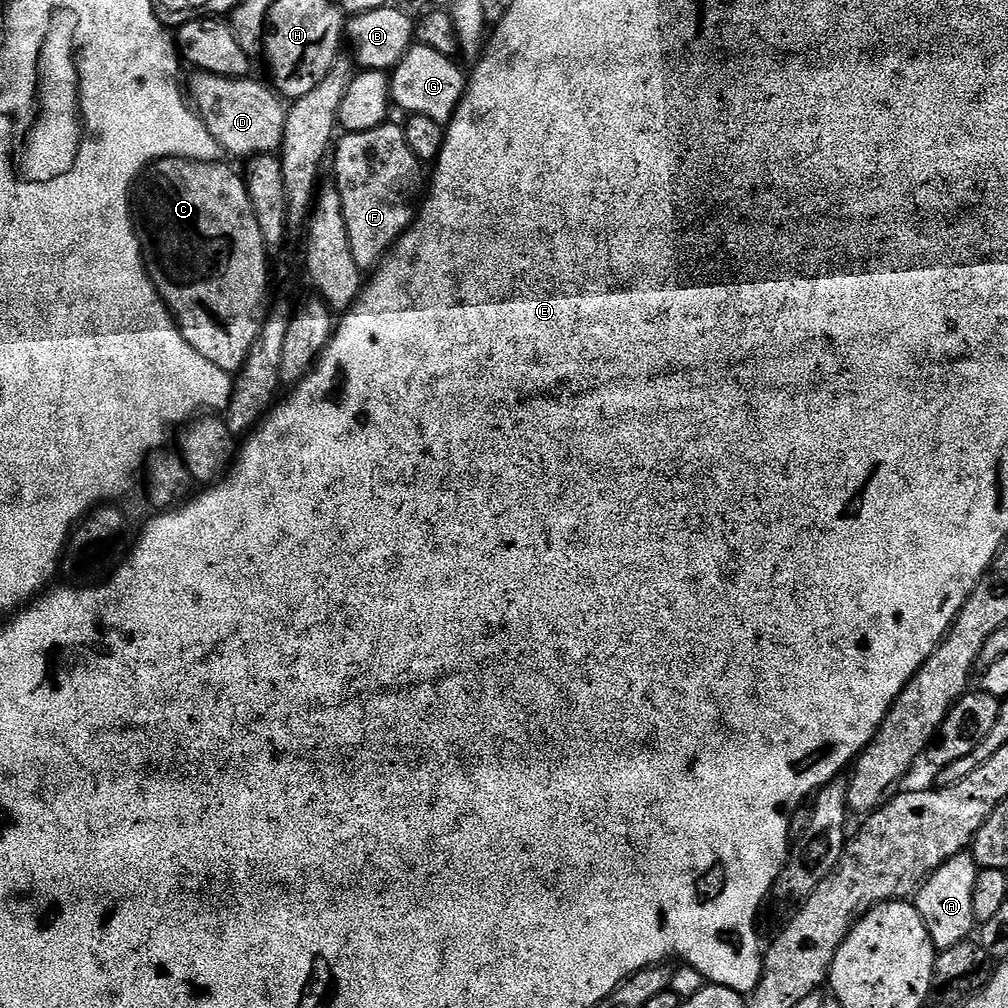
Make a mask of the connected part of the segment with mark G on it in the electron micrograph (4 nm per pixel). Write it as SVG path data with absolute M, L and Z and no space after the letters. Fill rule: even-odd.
M413 43L400 63L390 72L390 100L404 111L404 114L434 118L434 122L447 126L456 113L456 107L462 102L466 87L466 72L463 72L456 60L440 53L430 46Z

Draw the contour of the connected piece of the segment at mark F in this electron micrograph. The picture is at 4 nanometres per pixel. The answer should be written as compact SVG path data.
M385 122L374 130L341 135L334 144L334 183L342 198L342 214L346 214L346 234L350 234L354 262L358 262L362 270L379 268L381 260L392 251L401 234L411 228L418 215L418 197L426 184L426 172L424 176L420 169L422 162L414 150L410 150L403 127L392 123Z

